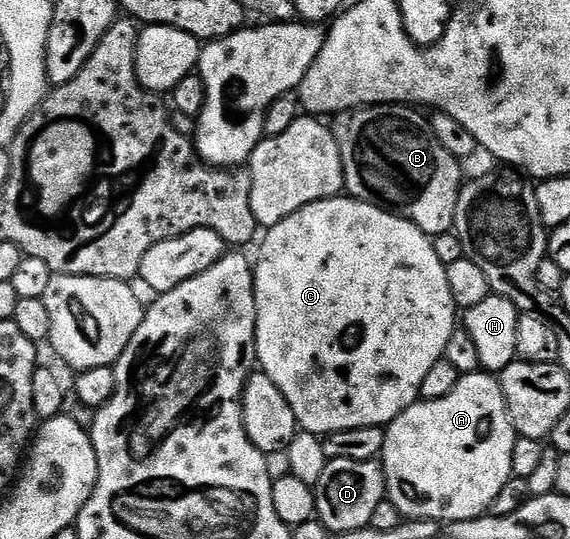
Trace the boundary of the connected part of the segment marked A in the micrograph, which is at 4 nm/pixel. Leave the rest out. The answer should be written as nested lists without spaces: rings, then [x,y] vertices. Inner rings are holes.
[[[486,371],[462,374],[457,387],[453,387],[453,391],[449,391],[449,395],[445,395],[445,399],[433,399],[432,401],[420,399],[415,404],[410,405],[404,413],[397,415],[397,419],[393,419],[390,425],[386,426],[385,443],[381,454],[381,464],[385,475],[385,483],[387,484],[386,500],[391,501],[393,507],[397,507],[397,511],[404,519],[413,521],[450,523],[452,521],[472,521],[475,517],[482,517],[488,512],[493,499],[497,499],[501,487],[505,487],[505,483],[510,481],[513,476],[513,443],[516,436],[513,423],[509,419],[505,395],[499,386],[498,376]]]

